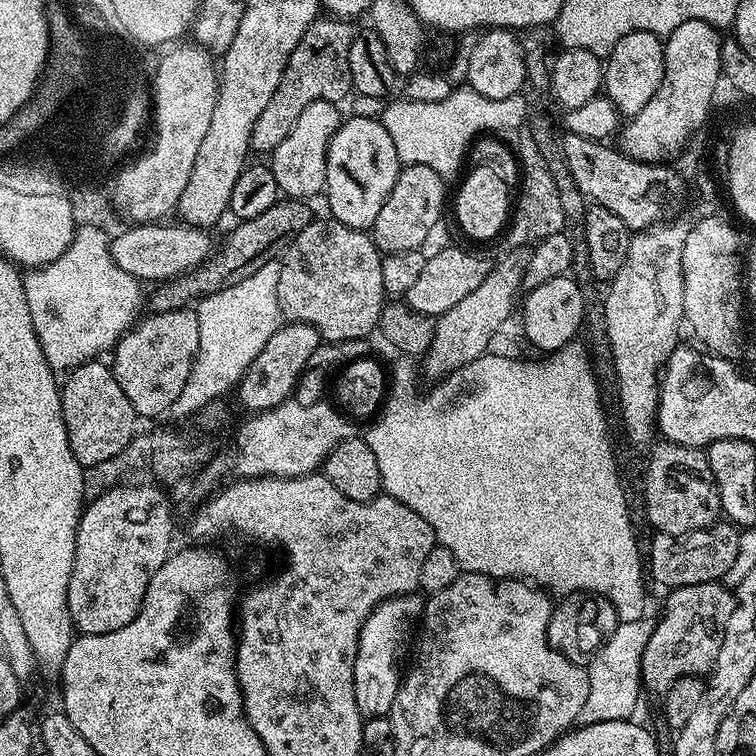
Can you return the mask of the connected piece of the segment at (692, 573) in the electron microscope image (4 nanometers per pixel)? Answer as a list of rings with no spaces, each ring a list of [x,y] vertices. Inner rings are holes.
[[[717,522],[709,528],[685,536],[656,532],[652,540],[651,579],[653,576],[664,590],[723,581],[724,575],[737,557],[740,534],[741,529],[731,522]]]

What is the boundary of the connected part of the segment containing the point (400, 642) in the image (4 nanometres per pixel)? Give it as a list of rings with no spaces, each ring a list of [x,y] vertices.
[[[420,594],[395,596],[382,602],[366,618],[358,638],[358,654],[354,658],[354,702],[358,702],[361,716],[371,718],[391,713],[402,679],[400,663],[404,660],[408,639],[411,636],[413,639],[414,625],[421,619],[424,602],[425,597]]]

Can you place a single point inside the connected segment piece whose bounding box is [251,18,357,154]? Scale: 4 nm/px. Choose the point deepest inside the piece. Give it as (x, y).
(318, 68)

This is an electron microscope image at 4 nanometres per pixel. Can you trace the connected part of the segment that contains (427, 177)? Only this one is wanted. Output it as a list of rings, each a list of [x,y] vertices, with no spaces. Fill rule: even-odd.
[[[425,164],[401,167],[394,190],[390,190],[390,198],[382,202],[382,210],[378,210],[378,218],[370,229],[371,238],[381,254],[422,248],[429,231],[444,216],[444,183],[445,177],[431,172]]]

